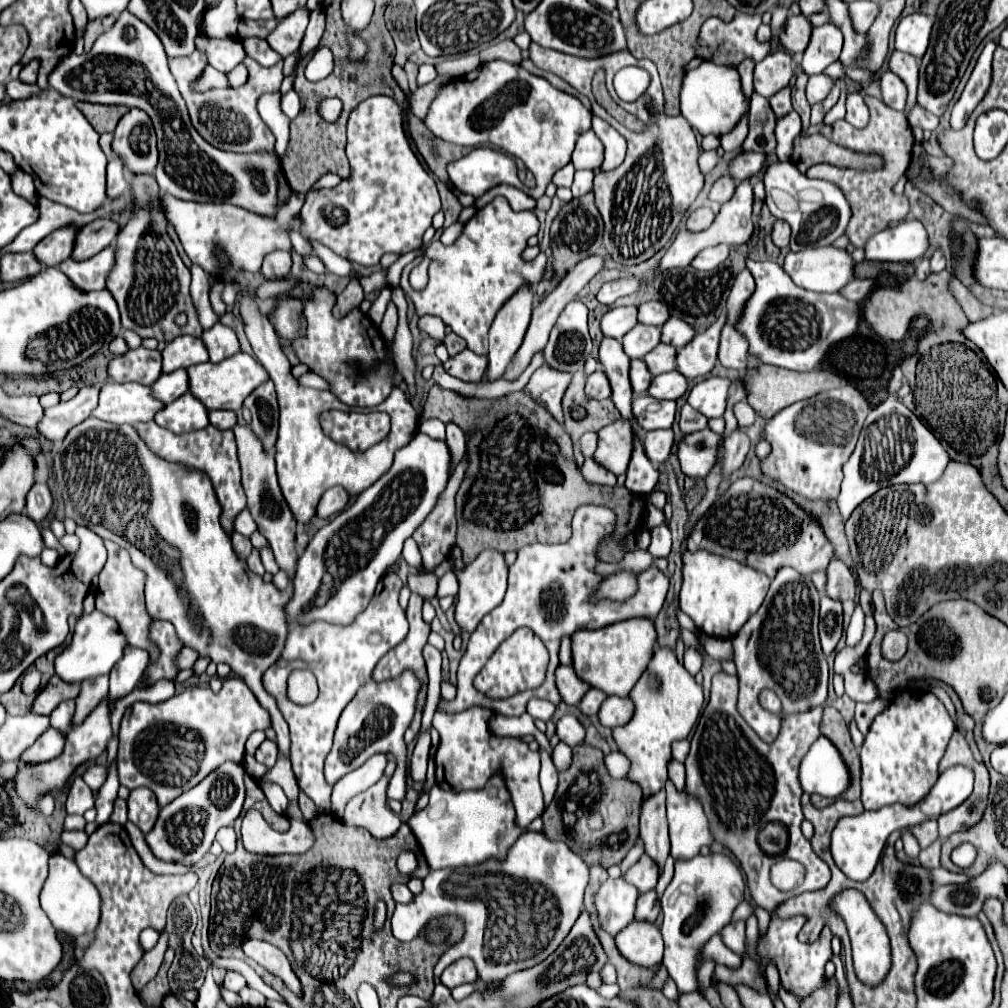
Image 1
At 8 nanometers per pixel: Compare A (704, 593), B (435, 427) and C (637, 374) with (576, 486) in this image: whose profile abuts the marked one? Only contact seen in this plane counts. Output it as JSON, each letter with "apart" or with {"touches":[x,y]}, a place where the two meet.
{"A":"apart","B":{"touches":[433,418]},"C":"apart"}

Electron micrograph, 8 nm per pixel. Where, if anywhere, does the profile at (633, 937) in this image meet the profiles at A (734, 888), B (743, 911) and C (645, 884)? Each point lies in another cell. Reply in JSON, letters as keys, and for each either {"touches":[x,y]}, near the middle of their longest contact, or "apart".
{"A":{"touches":[663,944]},"B":"apart","C":"apart"}

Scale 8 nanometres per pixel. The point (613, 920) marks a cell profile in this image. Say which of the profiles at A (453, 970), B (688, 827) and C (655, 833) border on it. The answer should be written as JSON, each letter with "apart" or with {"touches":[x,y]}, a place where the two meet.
{"A":"apart","B":"apart","C":"apart"}

